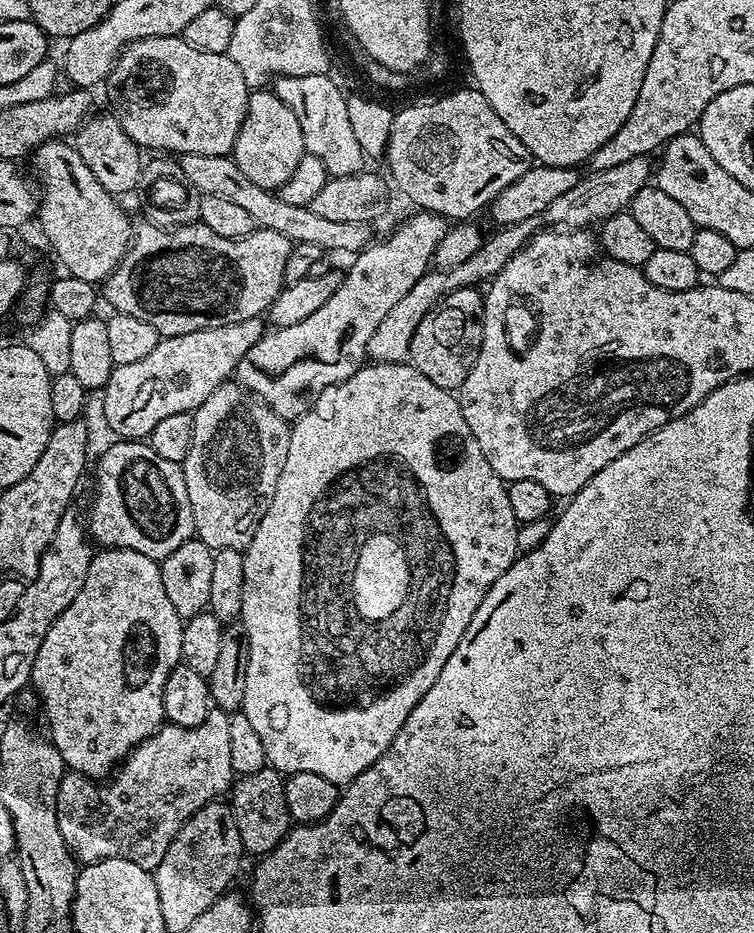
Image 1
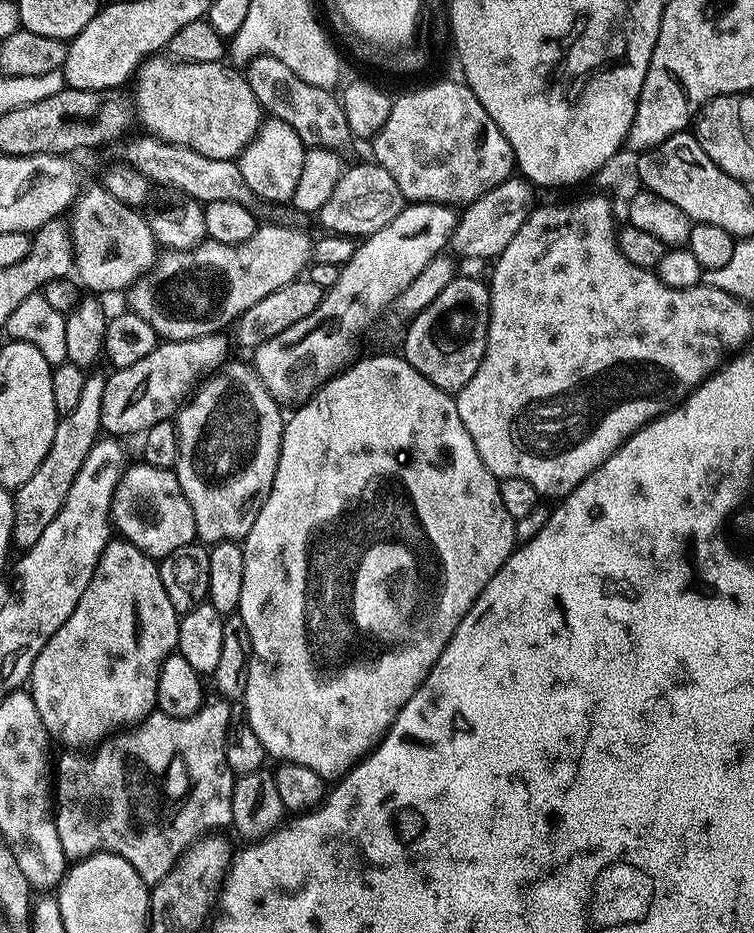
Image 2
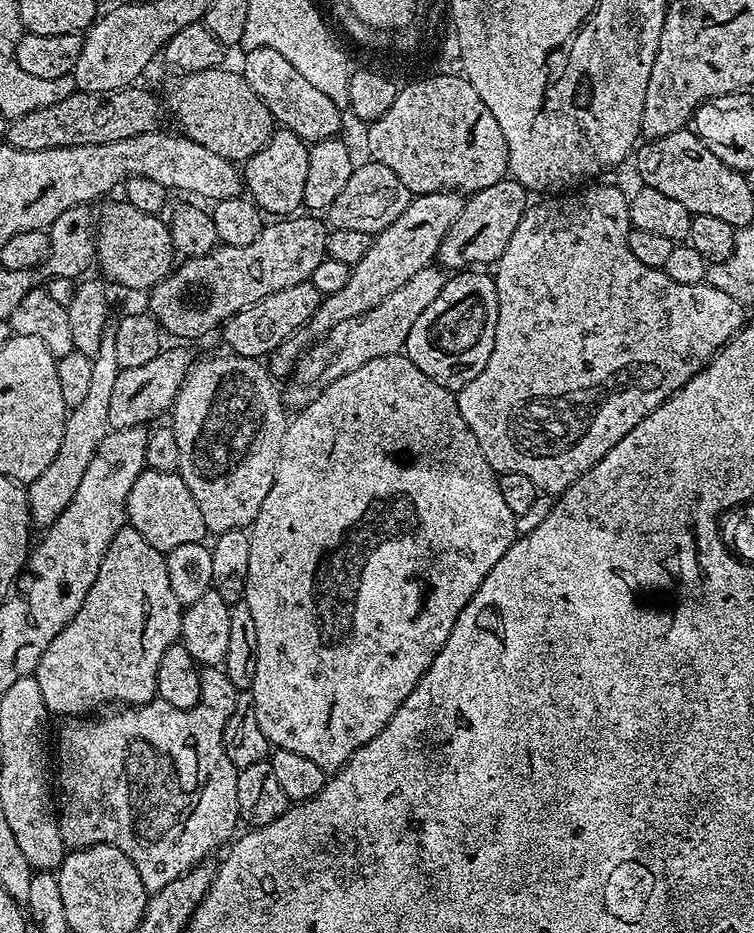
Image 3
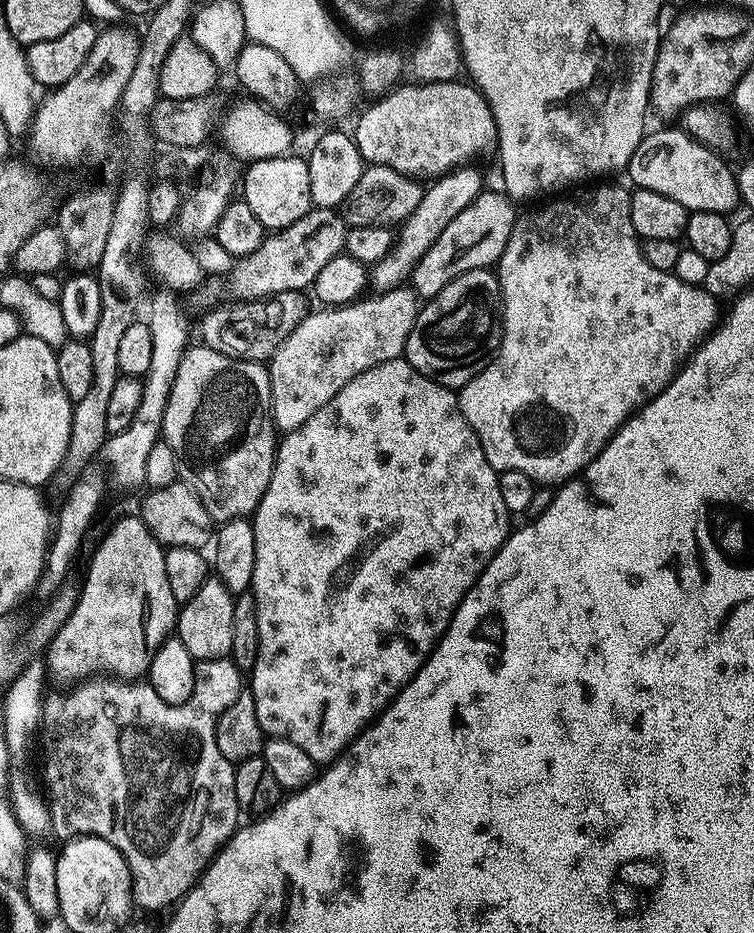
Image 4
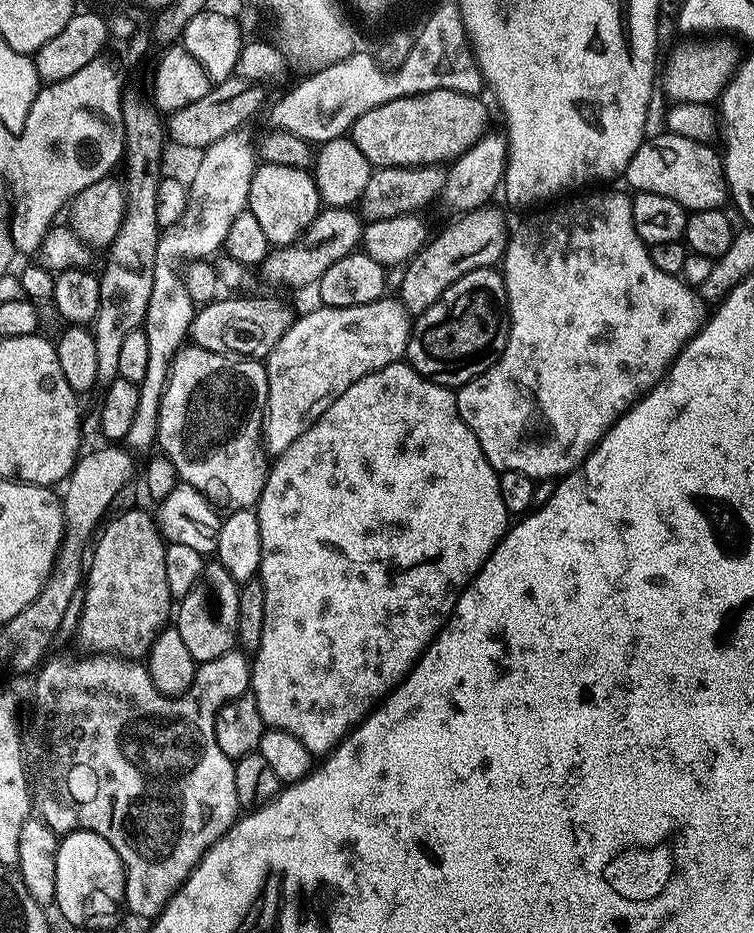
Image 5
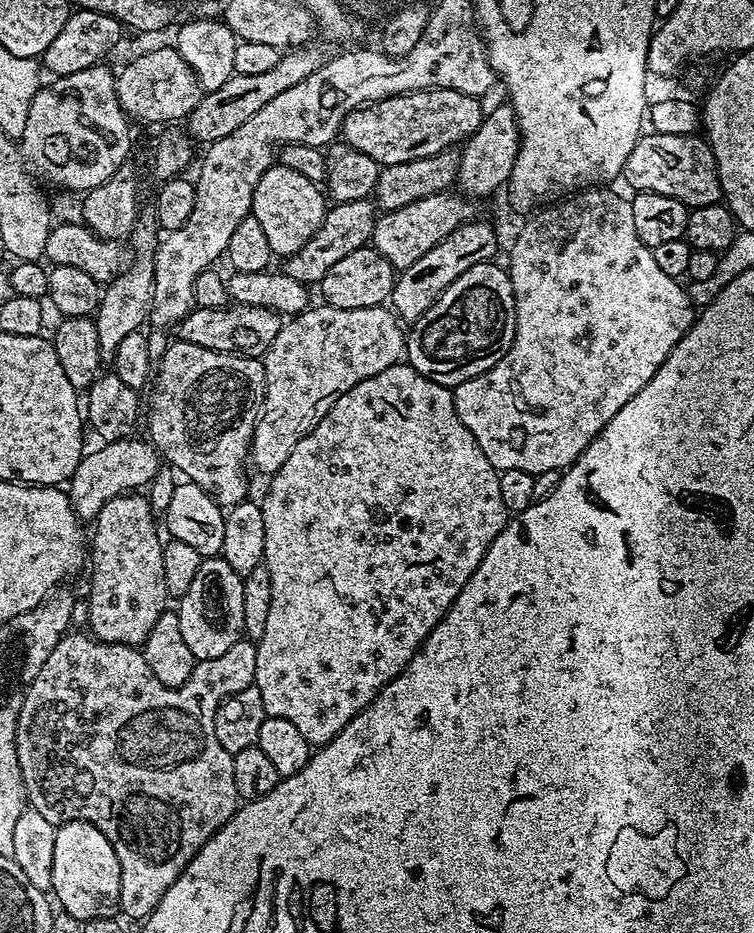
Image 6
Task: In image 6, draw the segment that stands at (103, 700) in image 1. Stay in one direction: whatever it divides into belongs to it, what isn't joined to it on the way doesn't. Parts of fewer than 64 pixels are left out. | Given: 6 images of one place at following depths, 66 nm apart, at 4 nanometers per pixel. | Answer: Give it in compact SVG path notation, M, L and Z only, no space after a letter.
M144 494L115 496L102 506L96 515L96 533L90 536L90 564L92 560L92 589L88 592L88 624L91 635L107 644L143 645L148 639L154 622L169 607L170 597L166 590L166 570L162 567L164 544L156 533L158 520L151 503Z

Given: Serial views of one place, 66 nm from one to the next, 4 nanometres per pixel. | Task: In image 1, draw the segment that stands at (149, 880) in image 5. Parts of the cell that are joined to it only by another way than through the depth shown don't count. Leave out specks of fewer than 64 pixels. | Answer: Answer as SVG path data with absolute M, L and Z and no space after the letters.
M213 707L212 713L206 718L206 722L202 722L193 728L183 728L177 724L165 723L153 736L143 740L122 761L119 767L115 769L114 775L107 782L97 782L77 772L71 770L65 771L62 782L58 786L56 821L58 822L58 830L62 830L62 838L66 842L66 846L72 851L77 861L81 865L86 865L96 864L99 860L105 860L106 858L126 858L126 862L134 862L134 866L142 866L149 870L155 870L162 862L162 858L166 858L166 850L170 850L170 846L176 840L176 836L182 830L184 823L207 804L219 801L223 797L220 795L223 792L225 795L234 783L234 773L230 766L230 722L228 721L228 717L229 713L224 712L221 708Z

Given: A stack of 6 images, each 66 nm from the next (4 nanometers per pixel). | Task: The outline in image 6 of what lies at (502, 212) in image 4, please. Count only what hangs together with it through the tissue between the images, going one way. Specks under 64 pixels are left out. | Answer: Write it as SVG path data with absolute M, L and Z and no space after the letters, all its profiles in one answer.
M473 218L467 224L455 228L446 239L440 240L434 250L426 250L414 266L403 269L397 275L396 283L392 285L392 294L390 297L391 307L394 309L397 317L404 322L414 322L442 295L447 288L470 266L487 264L493 259L496 252L496 232L484 220Z

